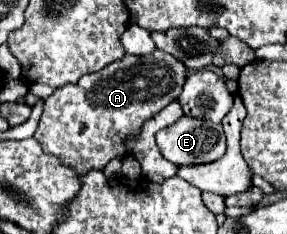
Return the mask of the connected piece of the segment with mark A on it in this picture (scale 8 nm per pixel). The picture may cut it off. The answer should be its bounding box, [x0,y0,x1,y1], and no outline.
[35,50,185,176]

